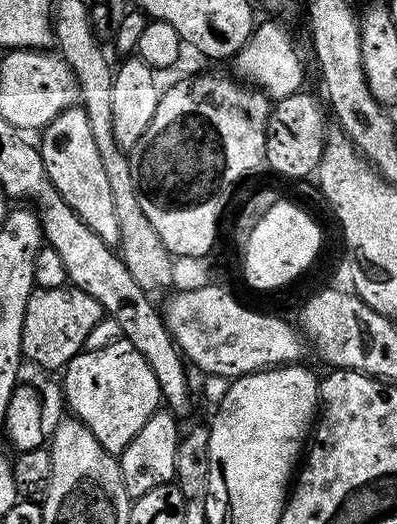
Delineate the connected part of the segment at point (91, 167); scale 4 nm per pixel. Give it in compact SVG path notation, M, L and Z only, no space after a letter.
M82 106L66 108L58 118L42 129L37 147L43 156L43 165L47 171L47 177L53 182L57 194L70 206L89 226L91 230L100 236L106 244L112 246L119 242L119 223L117 222L117 206L113 206L113 190L109 190L109 177L105 174L105 166L101 154L97 150L97 142L93 138L93 130L89 126L89 118Z

